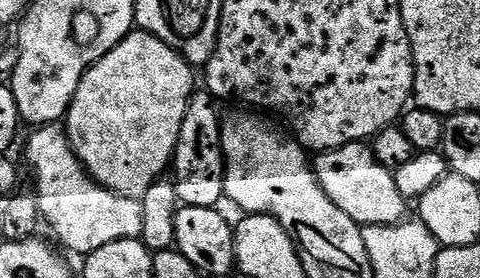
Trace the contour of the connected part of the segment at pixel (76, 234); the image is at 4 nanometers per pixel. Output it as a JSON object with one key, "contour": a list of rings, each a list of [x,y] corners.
{"contour":[[[61,123],[44,124],[31,132],[34,133],[26,144],[26,160],[38,183],[38,210],[41,219],[54,227],[57,243],[67,253],[79,252],[79,257],[85,258],[100,250],[100,246],[108,246],[108,242],[141,237],[141,203],[133,196],[121,196],[100,187],[78,160]]]}

